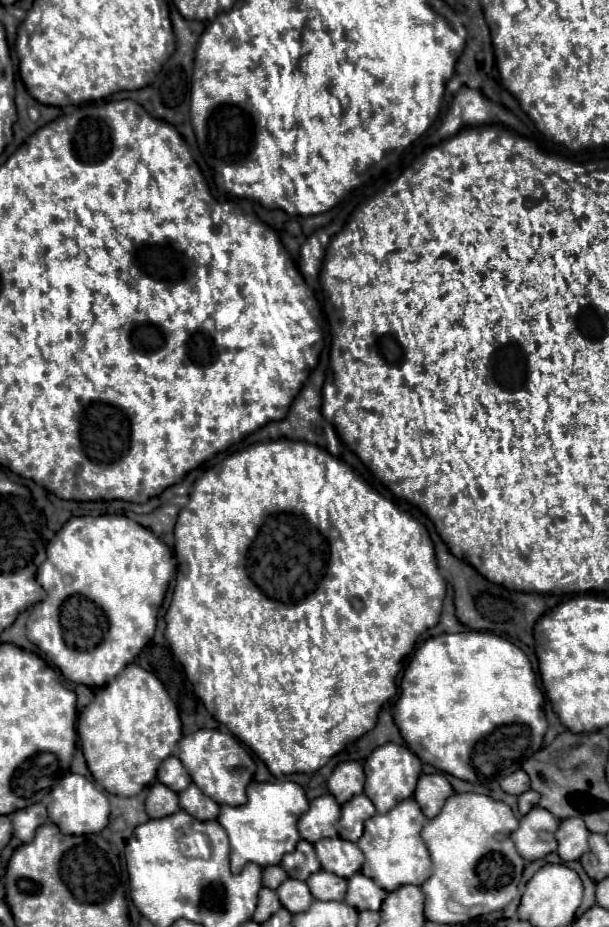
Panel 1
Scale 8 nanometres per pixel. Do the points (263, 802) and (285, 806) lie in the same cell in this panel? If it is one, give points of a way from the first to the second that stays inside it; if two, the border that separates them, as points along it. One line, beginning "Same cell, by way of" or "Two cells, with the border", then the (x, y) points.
Same cell, by way of (274, 804)

